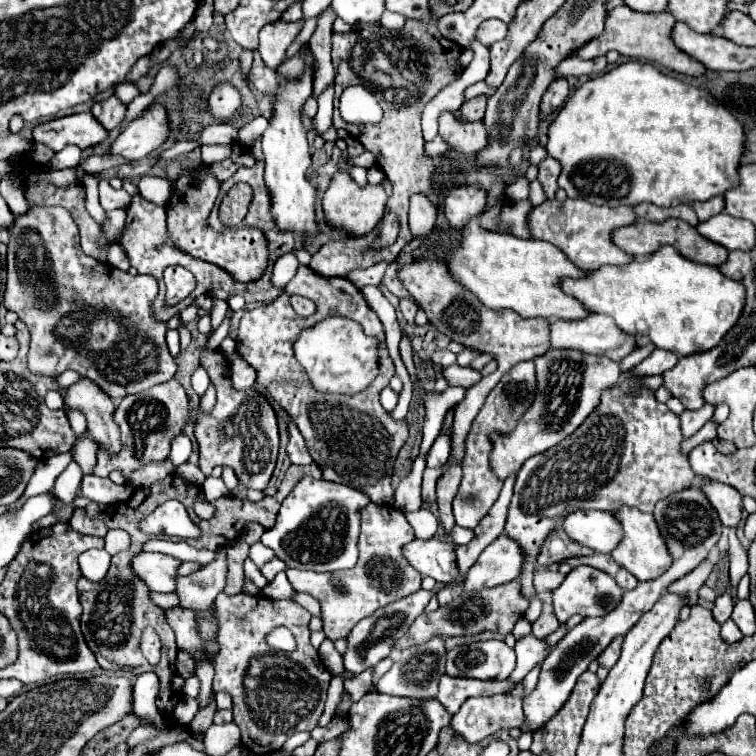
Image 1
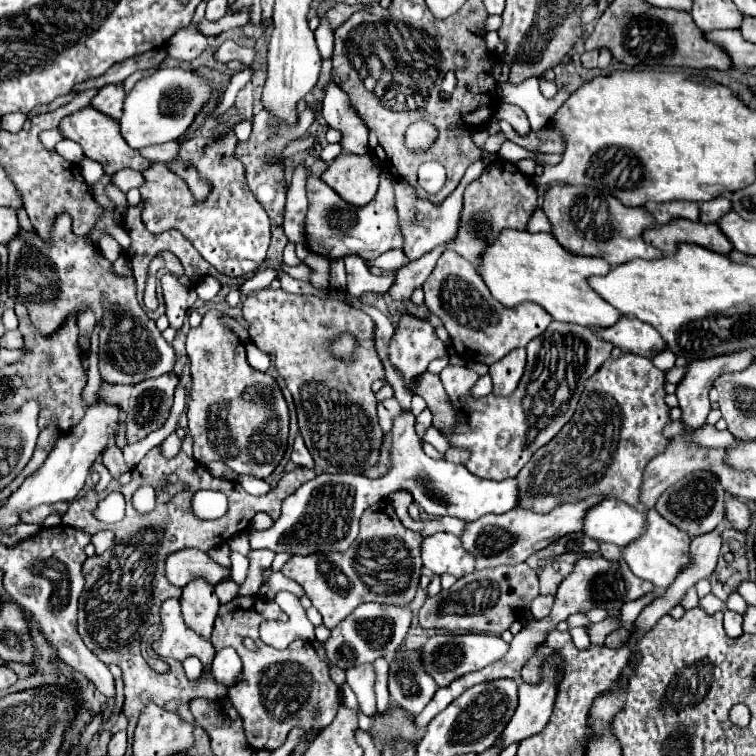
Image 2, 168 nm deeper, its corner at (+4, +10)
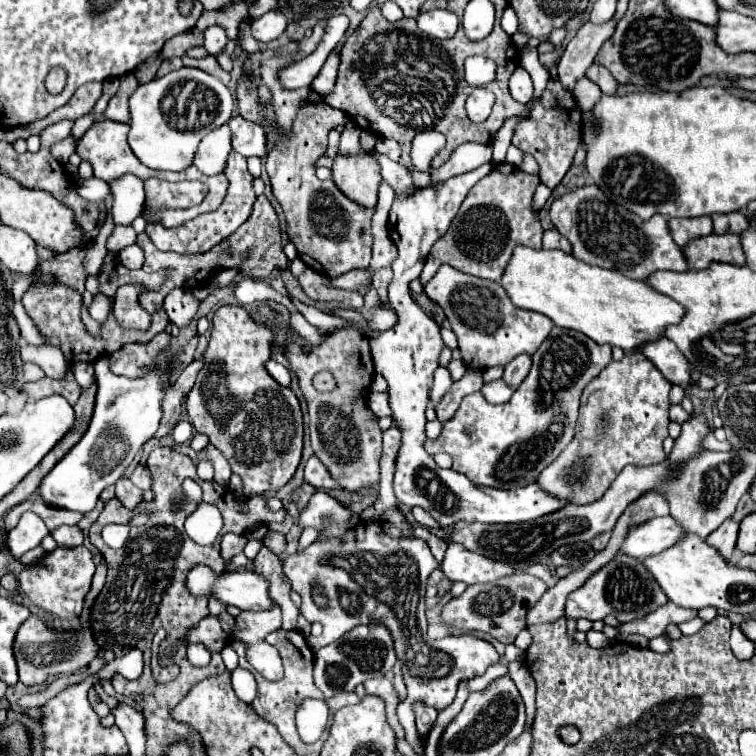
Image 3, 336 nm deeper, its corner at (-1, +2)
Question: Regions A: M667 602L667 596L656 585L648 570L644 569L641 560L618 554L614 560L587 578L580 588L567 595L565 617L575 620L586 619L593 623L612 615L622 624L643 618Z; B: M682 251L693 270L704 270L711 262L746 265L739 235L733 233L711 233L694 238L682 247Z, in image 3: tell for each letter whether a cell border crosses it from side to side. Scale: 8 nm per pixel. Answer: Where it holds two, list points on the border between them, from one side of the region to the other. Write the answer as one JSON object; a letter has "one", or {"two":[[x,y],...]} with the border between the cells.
{"A":"one","B":"one"}

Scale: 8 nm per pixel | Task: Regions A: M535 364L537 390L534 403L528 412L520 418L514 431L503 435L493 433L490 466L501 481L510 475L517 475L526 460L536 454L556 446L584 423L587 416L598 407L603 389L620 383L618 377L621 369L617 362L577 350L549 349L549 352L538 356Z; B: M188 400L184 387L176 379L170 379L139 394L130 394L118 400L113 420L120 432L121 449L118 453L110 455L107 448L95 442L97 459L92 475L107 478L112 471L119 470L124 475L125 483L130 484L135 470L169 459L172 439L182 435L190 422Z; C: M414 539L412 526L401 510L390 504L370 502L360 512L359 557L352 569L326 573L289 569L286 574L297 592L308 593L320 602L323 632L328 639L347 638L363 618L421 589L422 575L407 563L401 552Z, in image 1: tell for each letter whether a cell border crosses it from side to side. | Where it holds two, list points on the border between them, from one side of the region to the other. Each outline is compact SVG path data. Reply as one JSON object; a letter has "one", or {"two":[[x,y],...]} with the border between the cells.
{"A":"one","B":"one","C":"one"}

